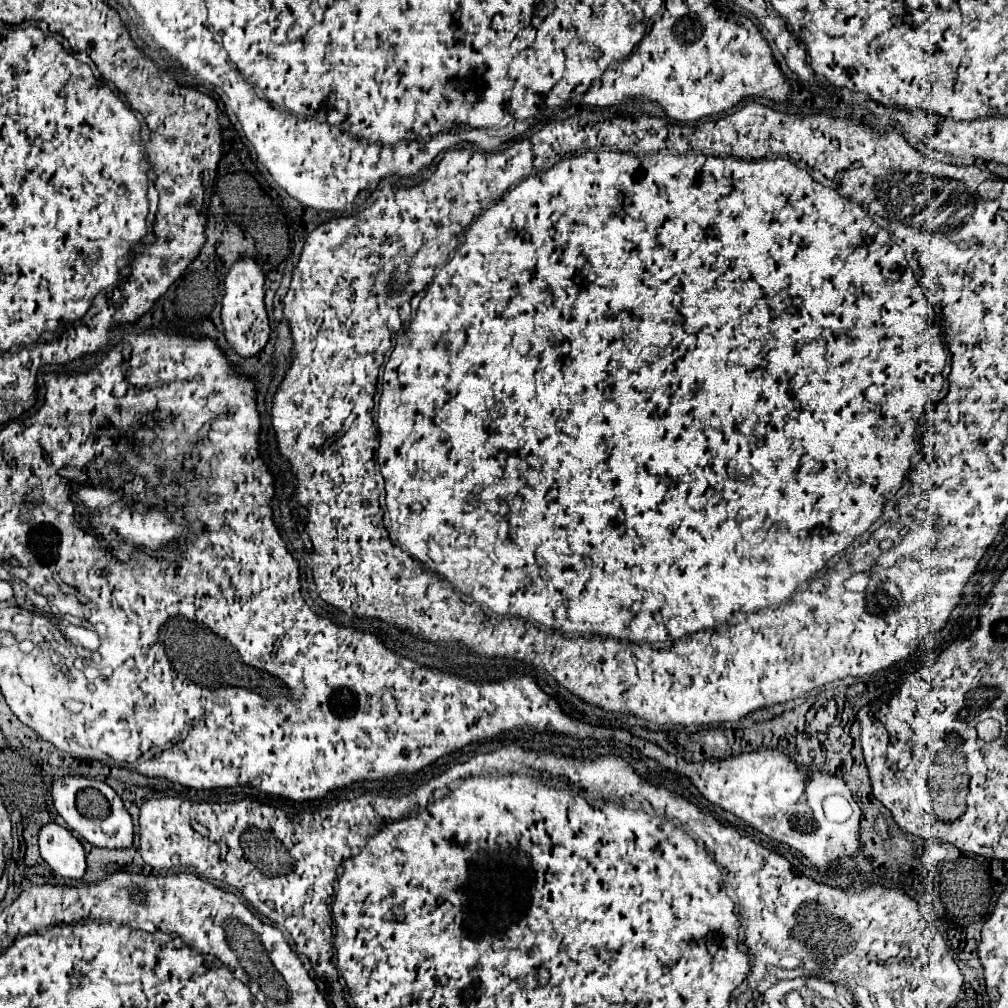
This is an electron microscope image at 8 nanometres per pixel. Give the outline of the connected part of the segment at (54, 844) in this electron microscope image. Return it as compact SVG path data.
M54 822L42 826L38 830L38 846L40 856L48 862L48 866L62 878L78 880L86 872L86 852L78 838L64 826Z

